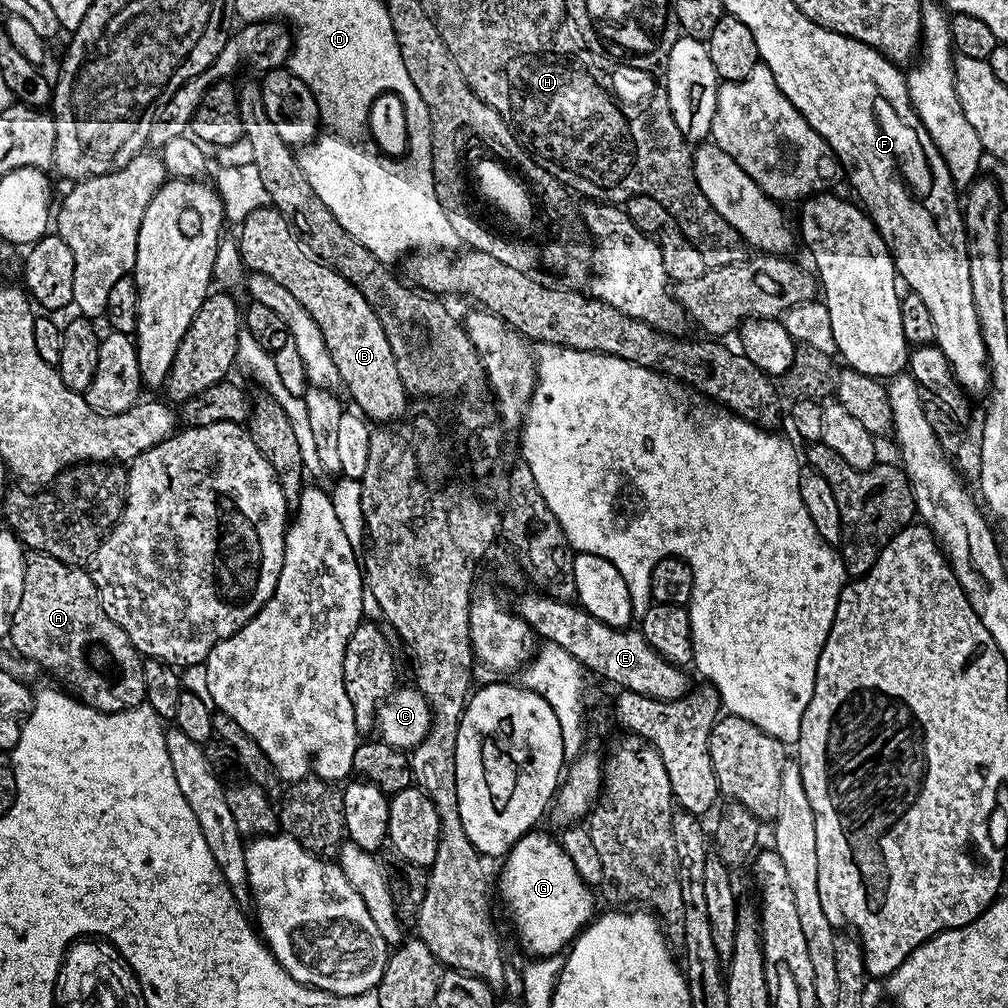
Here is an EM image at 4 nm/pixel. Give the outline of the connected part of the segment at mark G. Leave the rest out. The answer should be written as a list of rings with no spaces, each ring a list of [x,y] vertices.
[[[529,830],[521,836],[513,848],[508,849],[503,857],[504,865],[500,868],[500,896],[508,907],[508,916],[516,927],[516,936],[520,944],[533,957],[555,956],[563,953],[576,939],[578,933],[593,919],[593,889],[584,883],[584,879],[574,870],[570,854],[562,850],[559,839],[547,836],[544,832]]]

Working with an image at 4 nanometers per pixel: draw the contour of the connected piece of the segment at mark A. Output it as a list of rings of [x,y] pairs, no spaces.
[[[29,551],[24,561],[26,582],[22,582],[22,602],[18,602],[18,610],[14,610],[12,615],[10,641],[16,647],[13,649],[34,661],[37,669],[44,671],[45,668],[50,675],[57,676],[61,685],[69,684],[64,686],[97,712],[121,712],[145,703],[144,660],[130,642],[126,630],[122,630],[122,626],[118,626],[118,622],[114,622],[106,610],[102,610],[98,590],[89,572],[83,567],[50,558],[41,552]]]

